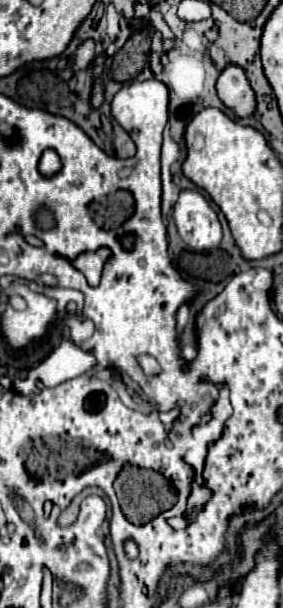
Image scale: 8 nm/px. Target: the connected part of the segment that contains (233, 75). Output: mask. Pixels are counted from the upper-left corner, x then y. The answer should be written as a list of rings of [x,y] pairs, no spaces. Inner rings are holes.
[[[226,66],[216,82],[216,92],[222,104],[236,112],[238,118],[248,118],[256,114],[256,94],[240,66]]]

